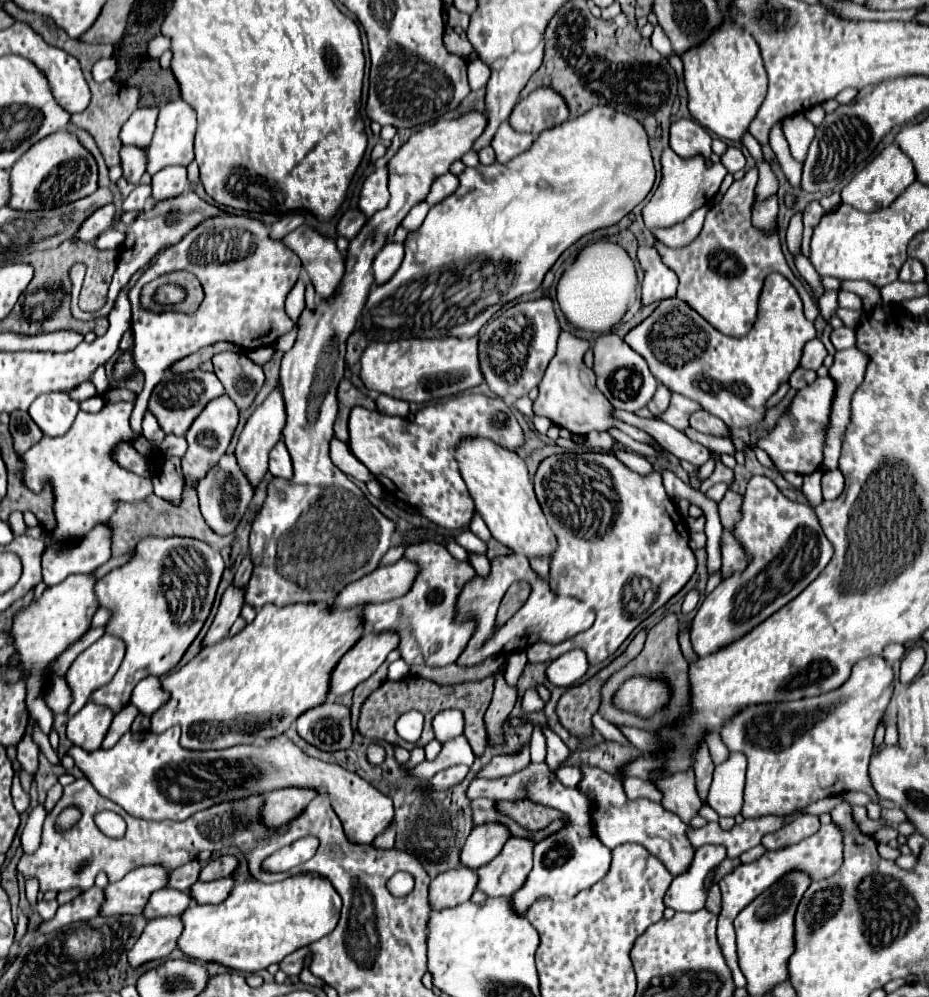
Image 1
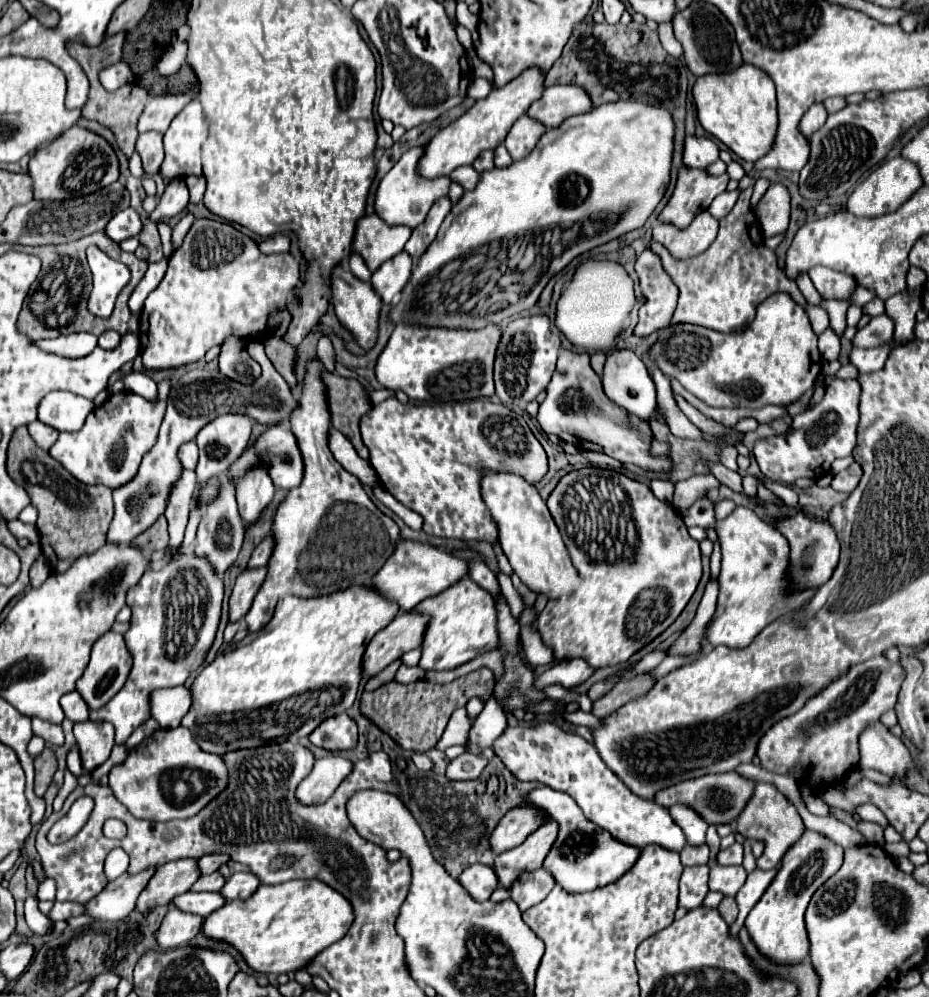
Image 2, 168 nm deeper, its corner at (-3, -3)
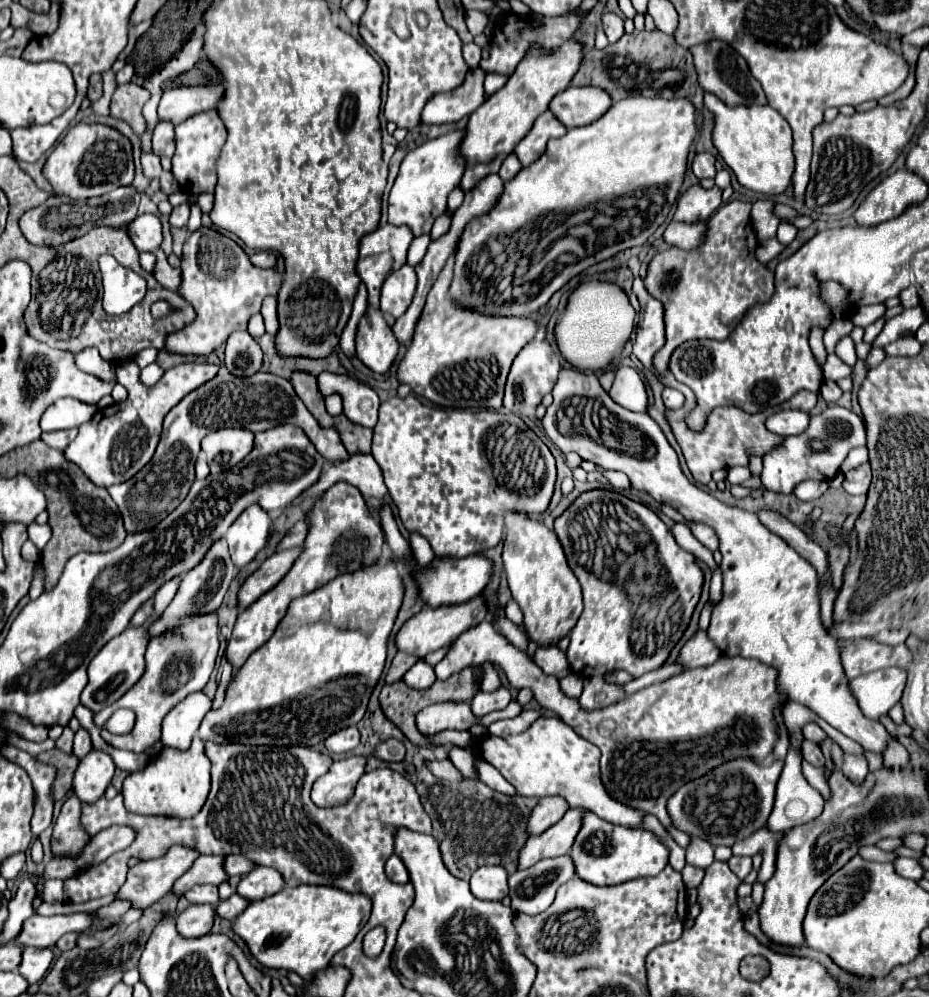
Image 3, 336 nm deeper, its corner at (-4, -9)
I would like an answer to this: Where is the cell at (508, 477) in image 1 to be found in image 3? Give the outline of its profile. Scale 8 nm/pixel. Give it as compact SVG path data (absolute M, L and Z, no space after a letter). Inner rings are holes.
M507 513L505 527L507 527L503 547L505 575L509 581L511 595L523 611L525 633L529 635L529 639L537 643L537 647L553 647L557 645L559 639L571 633L571 627L575 627L583 611L579 581L575 579L575 573L567 565L557 535L549 531L543 523L531 521L527 515Z

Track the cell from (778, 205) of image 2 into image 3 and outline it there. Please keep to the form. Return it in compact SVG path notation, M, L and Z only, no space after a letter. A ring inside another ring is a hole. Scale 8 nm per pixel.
M781 223L777 229L777 239L783 245L789 245L795 239L795 235L797 235L797 229L791 223Z

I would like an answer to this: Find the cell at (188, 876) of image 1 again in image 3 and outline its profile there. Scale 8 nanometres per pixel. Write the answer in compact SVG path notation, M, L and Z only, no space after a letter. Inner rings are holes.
M227 855L225 857L225 871L227 871L227 875L247 875L255 867L257 865L251 863L251 859L247 859L245 855Z

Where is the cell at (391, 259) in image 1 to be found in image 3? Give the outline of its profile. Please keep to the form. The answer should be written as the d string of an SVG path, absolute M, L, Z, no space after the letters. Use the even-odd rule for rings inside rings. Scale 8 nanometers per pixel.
M403 265L399 271L391 273L381 289L381 311L391 313L393 317L403 315L411 305L415 295L417 275L411 265Z

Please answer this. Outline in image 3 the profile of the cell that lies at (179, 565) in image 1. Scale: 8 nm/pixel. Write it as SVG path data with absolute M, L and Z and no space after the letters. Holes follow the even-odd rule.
M215 613L197 615L171 635L151 637L147 653L145 653L147 671L145 671L143 679L139 679L139 683L135 687L131 687L131 691L127 691L127 695L123 695L123 699L119 699L119 703L115 703L115 707L107 707L107 711L99 711L99 715L93 717L93 723L101 729L101 737L109 745L113 745L117 749L127 749L133 753L143 753L143 751L147 751L147 747L153 747L161 737L163 717L177 703L181 703L189 693L201 691L207 685L211 671L215 667L217 651L219 651L219 629L217 629ZM121 707L135 711L135 715L137 715L135 727L127 735L111 735L109 731L103 729L103 725Z

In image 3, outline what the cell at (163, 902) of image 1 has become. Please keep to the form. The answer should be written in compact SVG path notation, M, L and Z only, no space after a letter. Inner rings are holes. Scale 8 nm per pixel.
M231 895L227 901L221 901L215 909L217 909L217 915L219 917L223 917L223 919L235 919L237 915L241 915L243 913L243 909L249 905L251 901L249 899L243 899L241 895Z

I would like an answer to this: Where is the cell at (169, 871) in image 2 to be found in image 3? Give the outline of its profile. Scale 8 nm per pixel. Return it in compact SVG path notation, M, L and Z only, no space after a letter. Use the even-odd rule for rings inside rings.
M201 855L195 865L177 879L177 883L173 885L173 891L183 895L187 889L191 889L193 885L221 885L225 881L229 881L229 875L223 871L223 859L221 855Z

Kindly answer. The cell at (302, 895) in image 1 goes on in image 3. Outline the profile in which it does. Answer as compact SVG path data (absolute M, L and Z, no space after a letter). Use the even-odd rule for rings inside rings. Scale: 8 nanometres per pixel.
M297 885L253 901L233 921L233 931L245 939L253 957L265 967L295 971L305 981L311 981L319 969L329 967L335 953L357 937L369 915L371 899L367 895L351 895L327 885Z

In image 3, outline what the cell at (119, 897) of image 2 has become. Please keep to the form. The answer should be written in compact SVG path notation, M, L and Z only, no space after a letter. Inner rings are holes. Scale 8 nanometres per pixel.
M175 845L171 847L163 857L159 859L149 859L149 861L141 861L139 865L131 867L127 873L127 881L119 891L119 899L129 899L133 903L133 907L139 909L147 909L149 905L153 905L155 901L159 901L167 891L171 891L173 883L193 865L193 861L199 857L199 851L191 849L191 847L183 847L183 845Z

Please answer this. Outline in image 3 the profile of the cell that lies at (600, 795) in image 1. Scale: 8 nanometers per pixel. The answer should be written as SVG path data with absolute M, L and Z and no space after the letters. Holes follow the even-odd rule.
M543 717L535 721L527 731L511 735L507 739L487 735L483 741L475 741L473 749L481 759L485 759L501 773L519 791L519 795L525 797L561 795L569 801L571 807L585 807L609 823L623 827L641 825L643 813L625 807L607 795L599 777L599 757L601 757L599 747L579 737L559 717Z

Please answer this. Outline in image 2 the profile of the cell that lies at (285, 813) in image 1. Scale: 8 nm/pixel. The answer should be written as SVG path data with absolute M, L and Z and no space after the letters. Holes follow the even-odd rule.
M342 757L316 759L308 777L296 789L296 799L302 805L324 803L340 785L340 781L352 771L352 763Z

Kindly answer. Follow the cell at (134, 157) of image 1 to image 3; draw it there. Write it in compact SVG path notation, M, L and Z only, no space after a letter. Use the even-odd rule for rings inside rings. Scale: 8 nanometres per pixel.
M159 121L153 131L153 153L157 157L173 157L175 153L175 125L169 121Z

